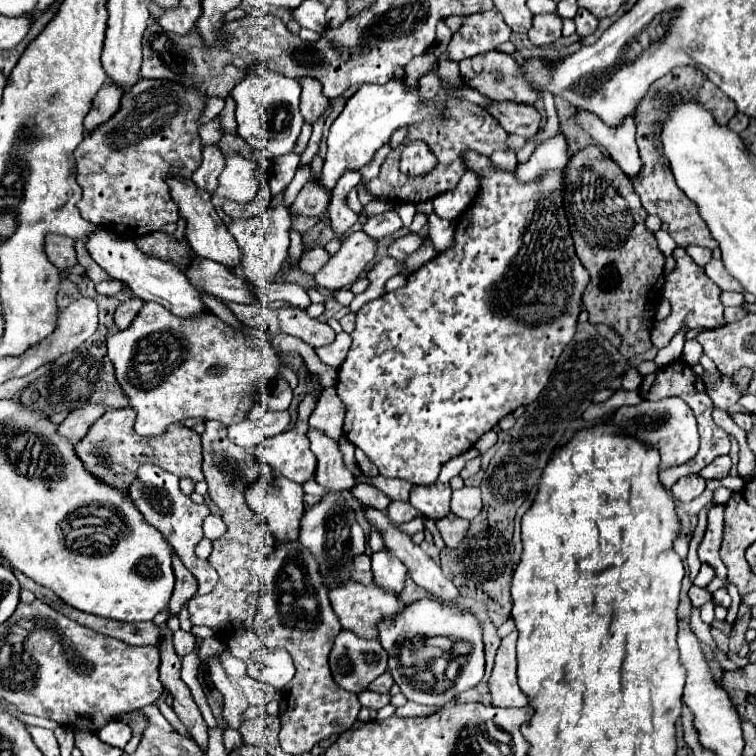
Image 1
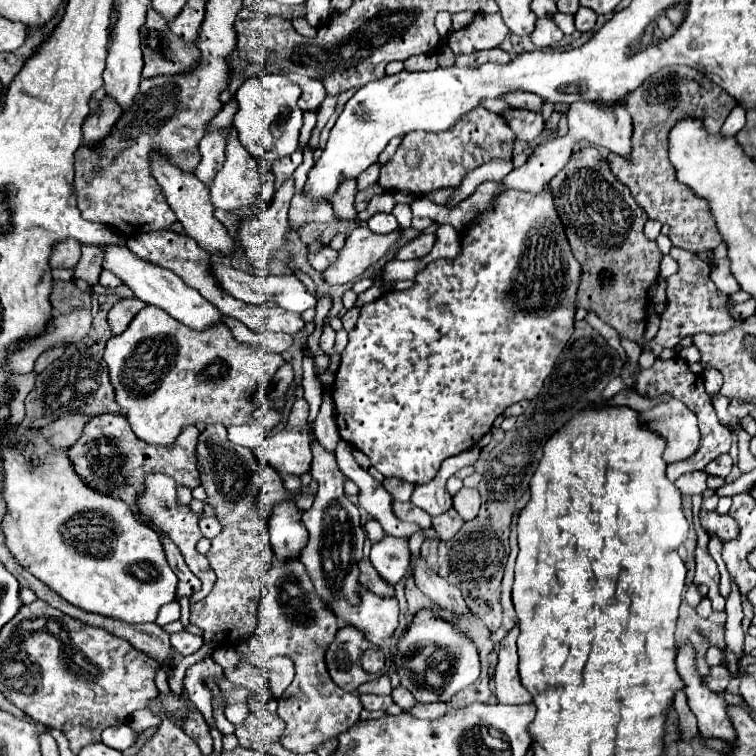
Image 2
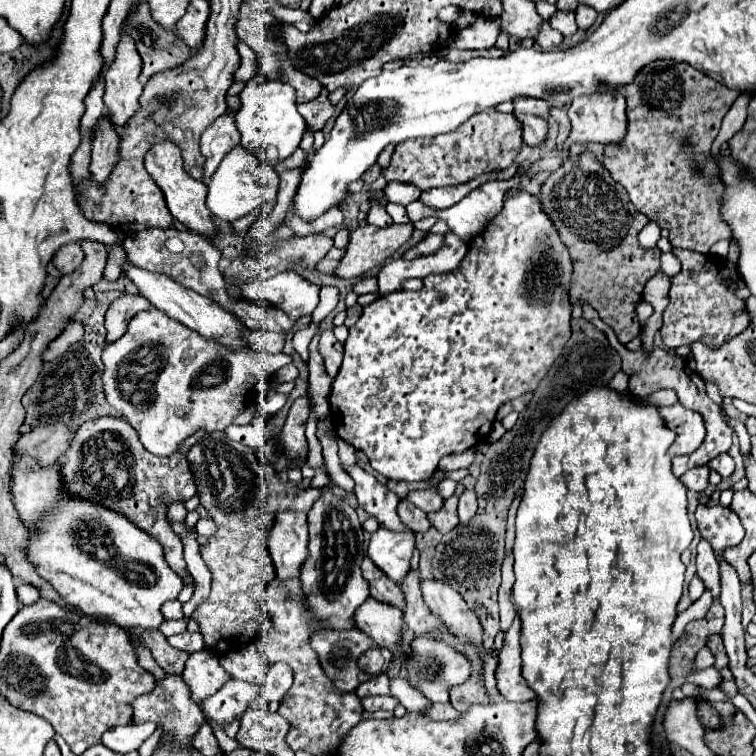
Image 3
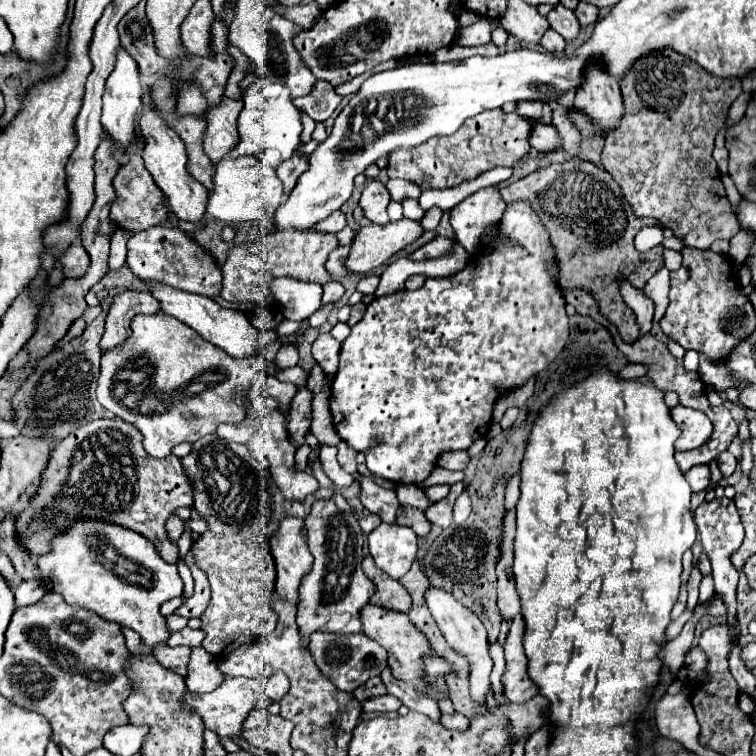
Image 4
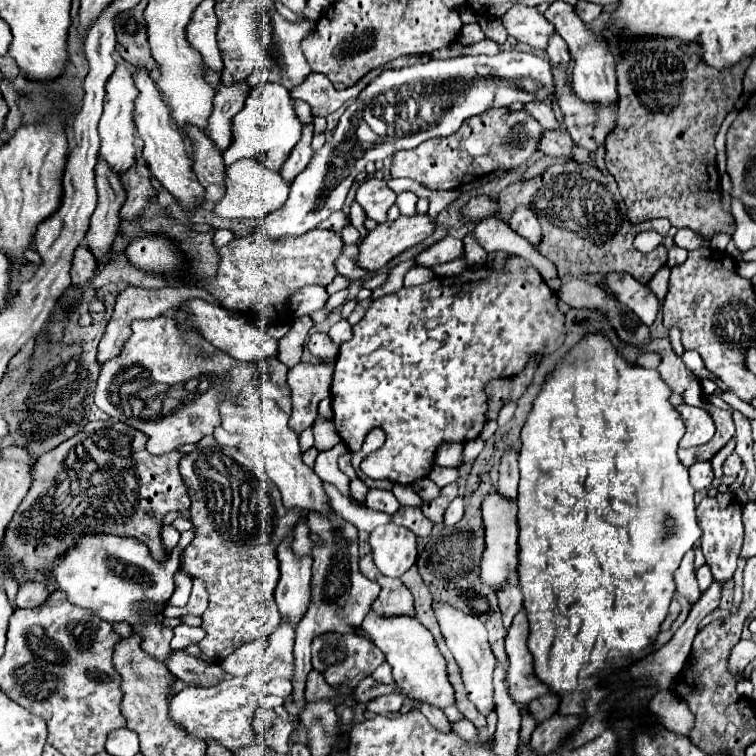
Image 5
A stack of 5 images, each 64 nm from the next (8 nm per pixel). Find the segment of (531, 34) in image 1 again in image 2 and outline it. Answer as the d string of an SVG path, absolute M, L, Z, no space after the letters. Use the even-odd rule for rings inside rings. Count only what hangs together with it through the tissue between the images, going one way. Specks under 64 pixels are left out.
M550 16L546 18L538 18L536 20L536 28L530 34L534 46L554 46L558 40L562 40L562 30L554 24L554 20Z

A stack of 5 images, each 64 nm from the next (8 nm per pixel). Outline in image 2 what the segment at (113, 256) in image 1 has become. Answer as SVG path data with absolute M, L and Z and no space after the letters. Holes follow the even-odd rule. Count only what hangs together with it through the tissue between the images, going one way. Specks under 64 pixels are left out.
M100 244L100 250L102 250L102 268L116 274L134 292L134 296L144 300L146 304L154 304L166 310L172 318L180 320L182 324L188 324L194 330L202 330L212 326L214 322L222 322L222 312L218 312L218 308L210 304L206 298L202 298L196 288L188 286L178 274L170 272L168 268L150 264L134 256L134 252L128 250L126 244Z

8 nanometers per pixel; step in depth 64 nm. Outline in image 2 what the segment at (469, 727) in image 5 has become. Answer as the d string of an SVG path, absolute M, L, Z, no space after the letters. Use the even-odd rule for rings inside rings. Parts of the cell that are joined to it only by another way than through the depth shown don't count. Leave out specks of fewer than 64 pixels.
M414 704L412 708L408 708L404 712L416 716L416 718L430 718L432 720L432 718L438 718L440 714L444 714L446 710L448 710L446 704Z

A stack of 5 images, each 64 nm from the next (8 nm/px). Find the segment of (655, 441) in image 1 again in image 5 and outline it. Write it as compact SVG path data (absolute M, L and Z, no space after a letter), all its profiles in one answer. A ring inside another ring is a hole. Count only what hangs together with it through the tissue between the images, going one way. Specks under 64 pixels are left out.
M686 404L676 406L676 410L680 412L682 422L686 426L686 434L680 440L680 448L692 448L692 446L706 444L714 436L714 422L706 410L686 406Z

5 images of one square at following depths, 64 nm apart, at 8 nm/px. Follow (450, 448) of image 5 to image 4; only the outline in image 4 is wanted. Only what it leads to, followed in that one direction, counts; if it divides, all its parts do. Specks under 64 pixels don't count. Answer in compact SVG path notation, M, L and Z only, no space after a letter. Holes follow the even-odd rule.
M462 450L462 452L442 454L438 460L438 466L446 468L446 470L464 470L468 462L470 462L470 454L466 450Z

